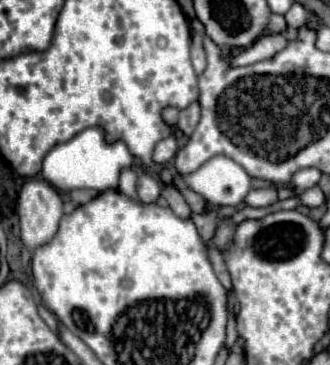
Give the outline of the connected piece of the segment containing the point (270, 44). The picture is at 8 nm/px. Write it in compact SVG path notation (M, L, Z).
M266 33L262 37L258 37L252 47L246 47L244 51L240 51L232 61L230 67L240 67L240 65L252 65L264 59L274 57L274 53L282 51L288 45L284 35L274 35L274 33Z

